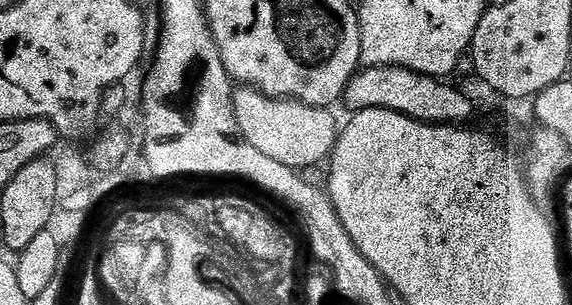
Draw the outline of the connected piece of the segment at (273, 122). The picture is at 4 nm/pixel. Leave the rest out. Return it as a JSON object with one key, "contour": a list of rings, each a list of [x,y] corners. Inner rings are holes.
{"contour":[[[241,87],[234,92],[233,112],[241,136],[249,145],[254,146],[259,153],[266,154],[271,161],[278,161],[293,170],[305,171],[319,161],[324,162],[332,152],[339,134],[339,122],[330,108],[308,106],[295,99],[275,100],[250,87]]]}

